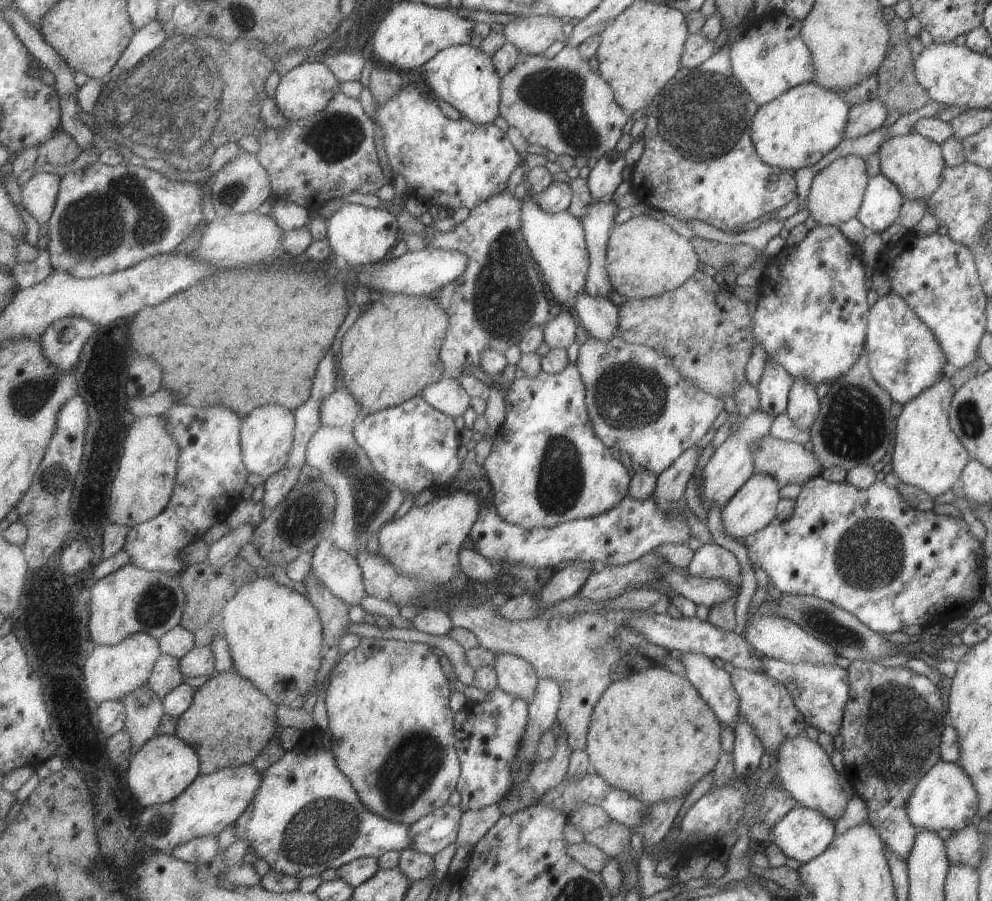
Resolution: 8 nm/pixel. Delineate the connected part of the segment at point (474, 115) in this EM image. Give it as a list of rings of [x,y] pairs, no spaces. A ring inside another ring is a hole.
[[[472,45],[451,46],[440,52],[436,58],[424,65],[415,75],[424,86],[431,89],[438,99],[453,104],[466,119],[476,124],[495,124],[496,118],[502,115],[502,75],[494,57],[482,47]]]

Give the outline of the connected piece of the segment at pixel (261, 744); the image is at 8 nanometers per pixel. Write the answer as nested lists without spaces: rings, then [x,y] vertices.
[[[230,670],[221,672],[198,689],[195,705],[179,718],[177,734],[201,754],[201,774],[211,775],[226,766],[252,765],[278,736],[280,726],[278,703],[238,670]]]

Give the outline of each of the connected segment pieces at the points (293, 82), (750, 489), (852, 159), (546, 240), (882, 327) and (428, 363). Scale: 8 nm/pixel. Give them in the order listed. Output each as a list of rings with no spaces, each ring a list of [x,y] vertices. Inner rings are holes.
[[[316,57],[306,60],[283,76],[276,100],[287,118],[296,122],[328,110],[328,106],[334,102],[334,98],[342,92],[342,80],[322,58]]]
[[[754,473],[752,478],[745,482],[744,486],[741,486],[740,490],[737,490],[736,494],[721,509],[722,526],[726,536],[738,541],[768,526],[776,517],[780,489],[781,486],[776,482],[776,478],[768,474]]]
[[[856,155],[841,156],[816,173],[808,196],[808,210],[818,225],[840,226],[859,213],[869,176],[866,160]]]
[[[538,194],[527,198],[524,203],[522,232],[532,248],[534,258],[544,272],[545,281],[553,295],[564,305],[575,305],[580,292],[586,291],[588,269],[591,266],[590,254],[587,248],[587,234],[582,219],[576,218],[572,212],[548,214],[540,206]]]
[[[890,292],[877,298],[869,310],[865,351],[872,378],[885,388],[894,402],[906,404],[934,386],[950,369],[934,332],[916,316],[902,296]]]
[[[381,294],[380,300],[374,301],[363,310],[360,317],[344,338],[344,358],[341,369],[346,370],[344,380],[348,390],[360,400],[364,413],[374,414],[387,408],[400,406],[414,397],[424,394],[424,390],[433,384],[442,382],[446,377],[442,350],[450,330],[450,315],[435,296],[410,296],[407,294]]]

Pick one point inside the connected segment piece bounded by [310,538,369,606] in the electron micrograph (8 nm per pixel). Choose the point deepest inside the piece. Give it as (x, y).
(337, 569)

